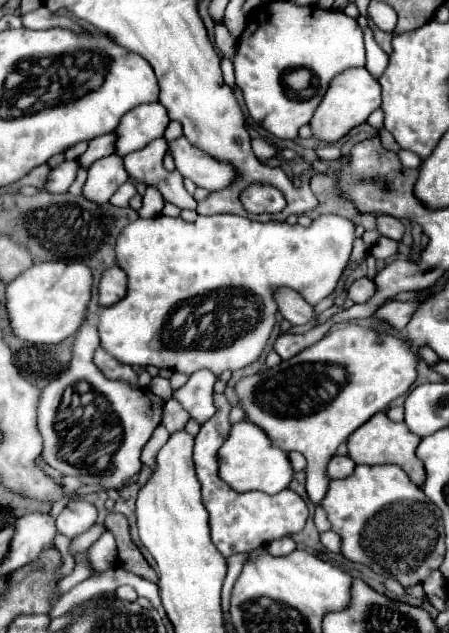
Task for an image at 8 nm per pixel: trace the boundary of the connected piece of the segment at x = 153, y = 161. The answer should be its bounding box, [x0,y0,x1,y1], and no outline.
[124,138,196,208]

